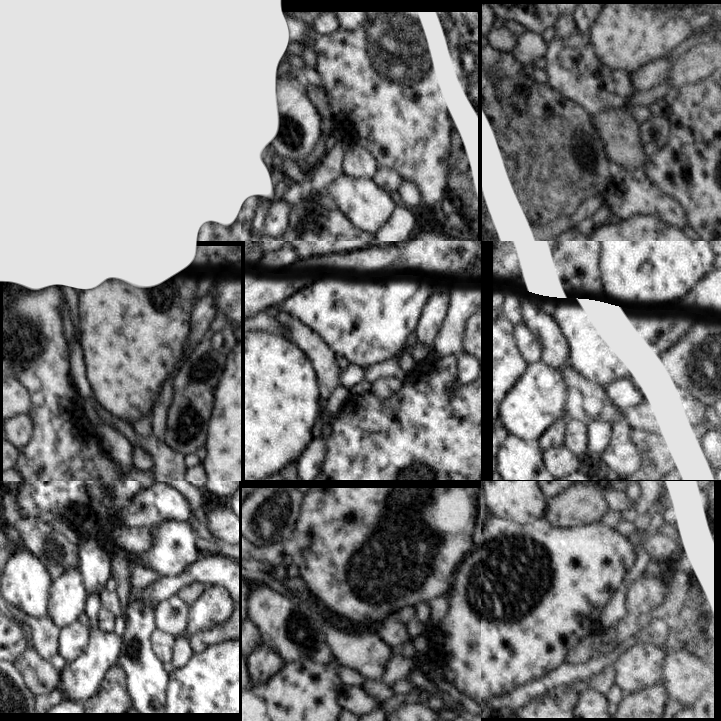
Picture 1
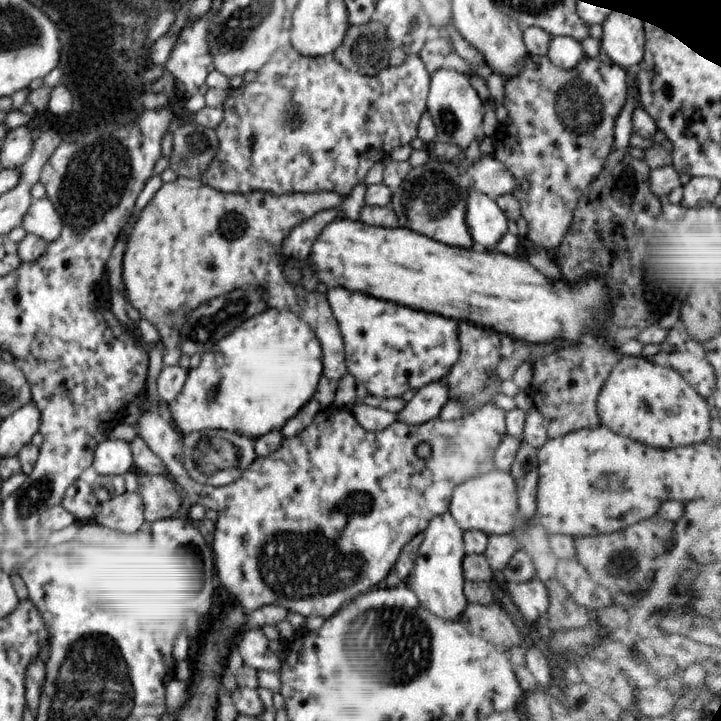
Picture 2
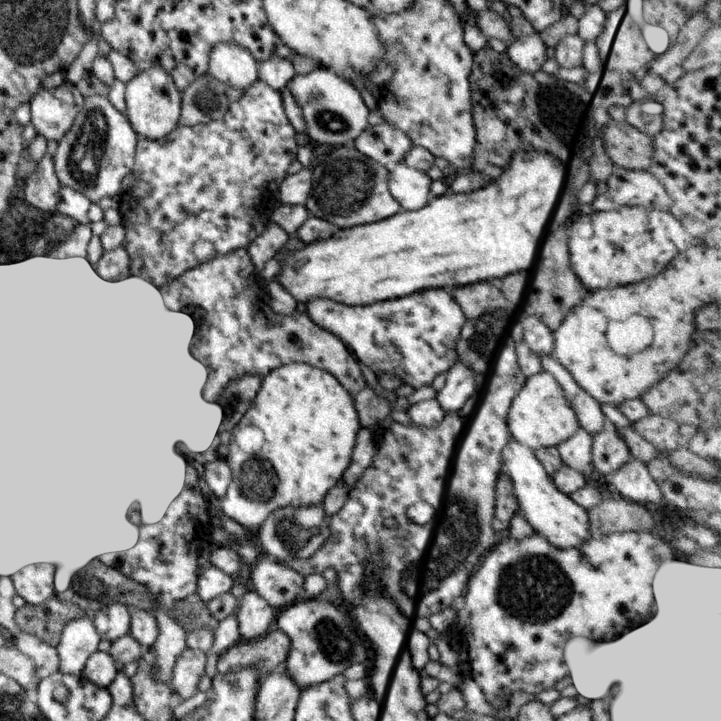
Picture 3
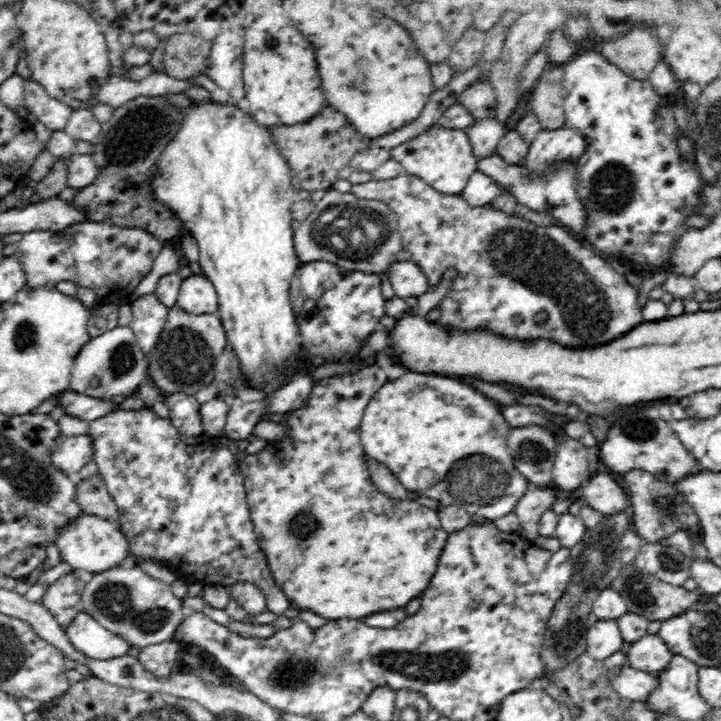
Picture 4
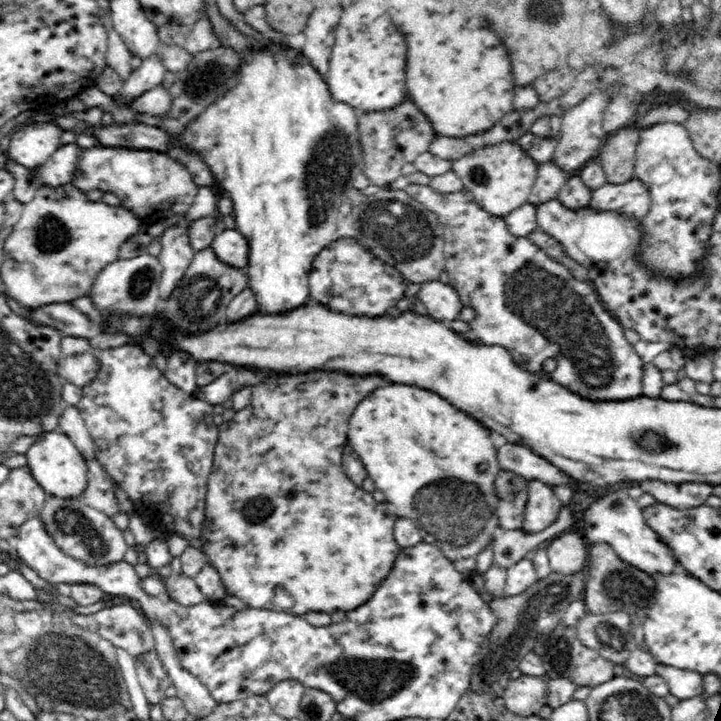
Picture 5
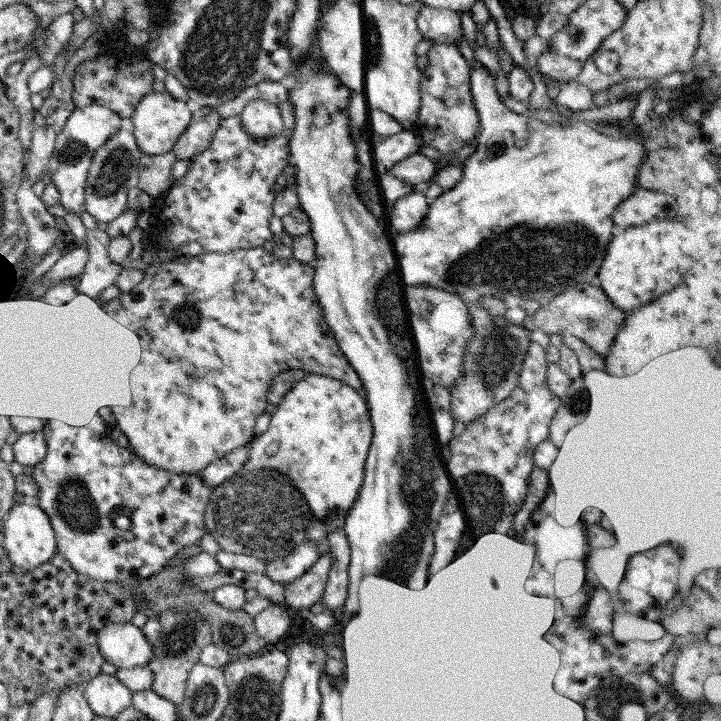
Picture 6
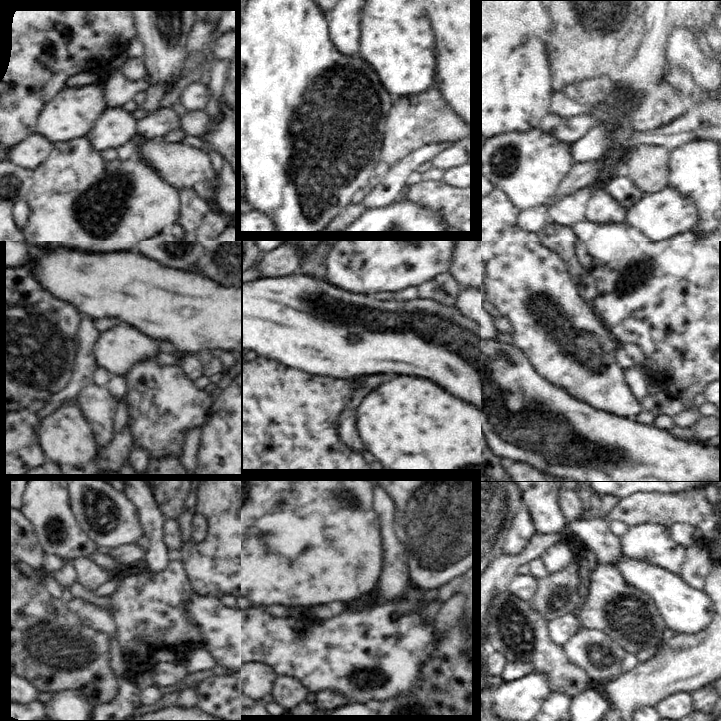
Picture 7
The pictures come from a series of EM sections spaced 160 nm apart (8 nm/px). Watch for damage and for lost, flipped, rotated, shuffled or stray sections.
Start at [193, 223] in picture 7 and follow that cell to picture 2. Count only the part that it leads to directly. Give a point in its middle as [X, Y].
[488, 176]

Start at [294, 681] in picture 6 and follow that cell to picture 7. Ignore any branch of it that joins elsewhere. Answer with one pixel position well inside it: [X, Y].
[685, 609]

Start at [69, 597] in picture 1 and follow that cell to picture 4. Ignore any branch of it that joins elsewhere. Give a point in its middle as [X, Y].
[631, 684]

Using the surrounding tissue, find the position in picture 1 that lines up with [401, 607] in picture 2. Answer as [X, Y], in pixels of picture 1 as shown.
[508, 539]

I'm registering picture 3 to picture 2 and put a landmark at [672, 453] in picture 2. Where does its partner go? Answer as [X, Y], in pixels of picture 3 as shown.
[664, 271]

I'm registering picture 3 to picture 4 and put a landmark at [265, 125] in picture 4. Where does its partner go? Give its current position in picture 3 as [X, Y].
[572, 238]

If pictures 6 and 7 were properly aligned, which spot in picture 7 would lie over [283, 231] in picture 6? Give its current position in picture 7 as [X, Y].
[213, 375]

